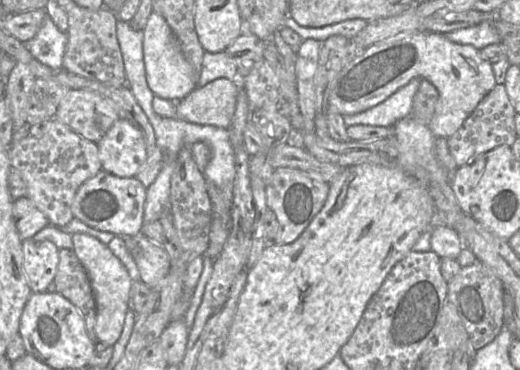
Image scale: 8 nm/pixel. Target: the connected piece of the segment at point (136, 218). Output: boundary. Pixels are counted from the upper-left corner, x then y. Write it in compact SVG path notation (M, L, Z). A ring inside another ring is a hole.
M102 169L84 182L72 203L73 216L92 228L121 237L135 236L142 232L147 188L137 177L118 177Z

